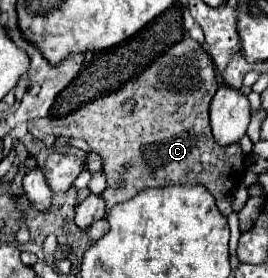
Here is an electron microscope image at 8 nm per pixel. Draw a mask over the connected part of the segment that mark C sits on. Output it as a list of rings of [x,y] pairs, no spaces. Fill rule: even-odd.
[[[184,36],[170,50],[160,54],[142,74],[128,80],[118,90],[104,94],[92,102],[86,102],[62,118],[30,120],[28,132],[38,140],[46,136],[72,136],[74,140],[84,140],[96,154],[100,154],[104,172],[108,176],[108,188],[102,192],[108,210],[118,202],[130,200],[144,188],[158,188],[170,184],[204,184],[218,200],[220,212],[228,216],[232,212],[232,194],[228,192],[232,192],[236,182],[240,180],[240,174],[244,172],[244,162],[250,158],[250,154],[246,156],[242,152],[240,142],[222,146],[214,140],[208,124],[208,106],[216,88],[218,82],[214,78],[214,66],[210,56],[204,52],[202,44],[198,44],[190,36]],[[126,98],[136,100],[136,108],[132,114],[122,112],[122,102]]]

